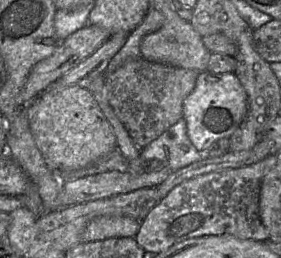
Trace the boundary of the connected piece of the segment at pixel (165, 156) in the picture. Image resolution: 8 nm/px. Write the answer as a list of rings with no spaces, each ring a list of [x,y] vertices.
[[[183,119],[141,148],[140,156],[147,162],[160,161],[172,172],[204,158],[204,154],[199,152],[190,141]]]

